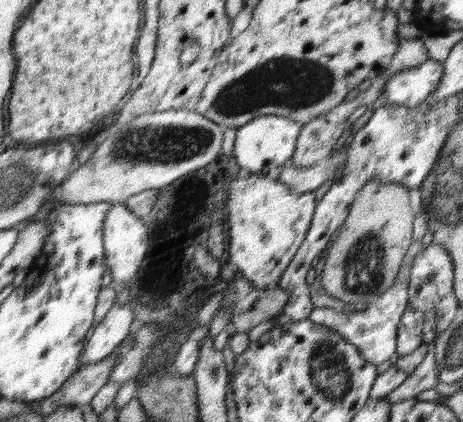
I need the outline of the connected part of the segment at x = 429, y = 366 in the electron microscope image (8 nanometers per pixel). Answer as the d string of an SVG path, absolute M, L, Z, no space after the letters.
M429 343L429 349L425 359L408 375L408 378L385 396L392 403L399 403L408 399L414 399L422 391L435 388L438 383L438 369L435 363L435 348Z

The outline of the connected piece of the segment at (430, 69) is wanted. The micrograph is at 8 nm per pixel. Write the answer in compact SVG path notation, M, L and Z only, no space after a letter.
M429 58L414 68L397 72L384 85L382 95L388 104L417 107L439 88L444 72L444 62Z

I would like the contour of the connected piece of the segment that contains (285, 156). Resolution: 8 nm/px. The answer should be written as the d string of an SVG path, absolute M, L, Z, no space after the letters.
M267 115L253 119L251 123L239 128L235 144L235 158L242 172L276 173L285 168L296 149L296 138L300 134L300 123L284 116Z

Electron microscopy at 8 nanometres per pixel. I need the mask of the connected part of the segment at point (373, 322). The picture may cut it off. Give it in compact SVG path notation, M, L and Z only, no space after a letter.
M424 209L416 213L414 243L408 248L407 256L404 259L401 270L397 275L396 283L393 284L384 295L380 295L374 302L368 304L364 311L338 311L333 308L313 307L309 319L316 324L328 325L328 328L335 329L336 332L342 333L347 341L360 346L361 351L367 355L370 364L382 364L388 359L396 357L398 343L396 342L396 332L398 332L398 323L400 317L404 314L407 307L407 290L409 287L410 267L414 257L422 249L422 239L427 231L431 228L428 224L429 216Z

